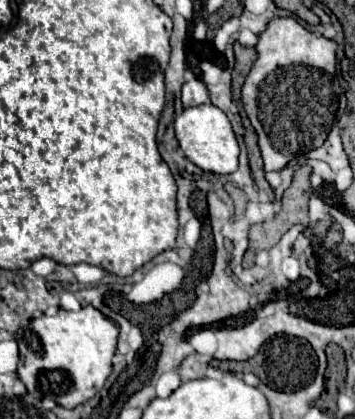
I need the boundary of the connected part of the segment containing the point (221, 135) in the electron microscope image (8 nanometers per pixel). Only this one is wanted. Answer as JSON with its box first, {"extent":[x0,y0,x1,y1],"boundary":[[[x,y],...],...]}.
{"extent":[174,103,240,173],"boundary":[[[212,103],[184,109],[182,115],[176,117],[174,129],[176,129],[178,145],[184,151],[186,159],[190,159],[200,169],[210,171],[210,173],[234,173],[234,169],[238,167],[240,149],[238,149],[234,131],[230,127],[230,121],[224,115],[224,111],[220,111]]]}

